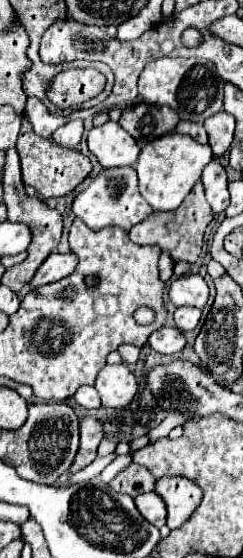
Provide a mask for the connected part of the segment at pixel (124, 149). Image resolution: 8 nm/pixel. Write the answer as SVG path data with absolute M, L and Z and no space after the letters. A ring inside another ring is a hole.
M106 121L88 133L88 149L98 157L102 167L124 167L138 159L138 143L122 131L116 121Z

